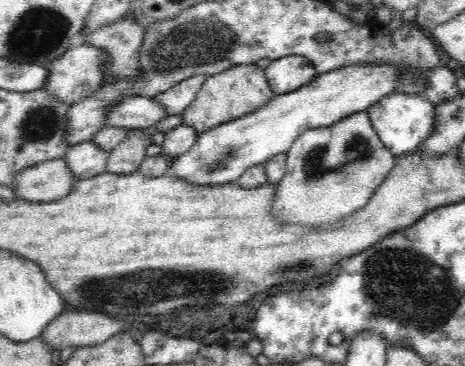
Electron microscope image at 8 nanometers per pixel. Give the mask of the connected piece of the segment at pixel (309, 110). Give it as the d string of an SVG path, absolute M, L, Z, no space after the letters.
M357 62L317 74L311 82L292 90L291 93L274 96L267 105L247 116L198 134L188 151L172 160L169 174L181 177L195 185L223 185L238 181L239 176L253 165L265 163L279 153L287 153L297 137L308 129L337 124L345 117L366 111L379 100L399 89L401 79L417 75L413 66L401 66L397 62Z

